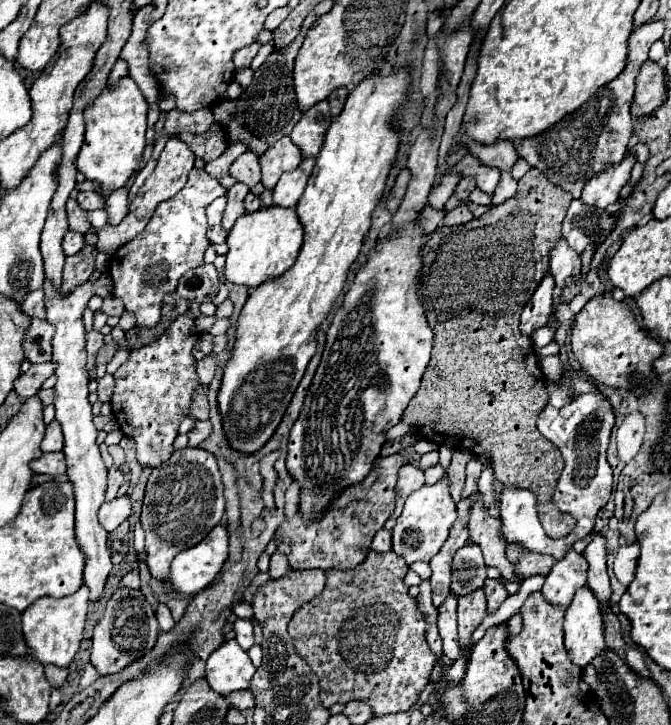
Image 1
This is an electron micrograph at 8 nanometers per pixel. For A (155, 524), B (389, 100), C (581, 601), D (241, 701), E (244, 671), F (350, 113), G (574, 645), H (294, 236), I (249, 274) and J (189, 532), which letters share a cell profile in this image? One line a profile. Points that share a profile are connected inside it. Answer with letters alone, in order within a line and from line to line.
A J
B F
C G
D
E
H I

